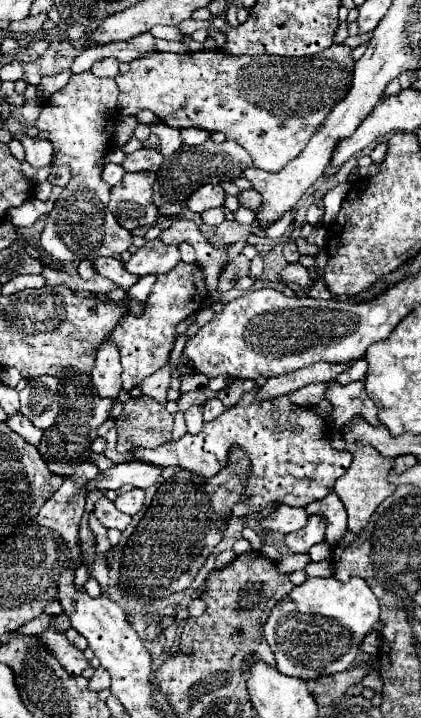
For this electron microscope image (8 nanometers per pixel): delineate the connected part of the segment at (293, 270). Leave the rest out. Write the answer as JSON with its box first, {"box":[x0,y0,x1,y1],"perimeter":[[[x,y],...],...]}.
{"box":[281,264,315,290],"perimeter":[[[287,264],[287,268],[281,270],[281,280],[285,284],[293,282],[293,284],[301,286],[303,290],[307,290],[307,288],[311,288],[315,284],[315,280],[309,276],[309,270],[305,266],[301,266],[301,264]]]}

